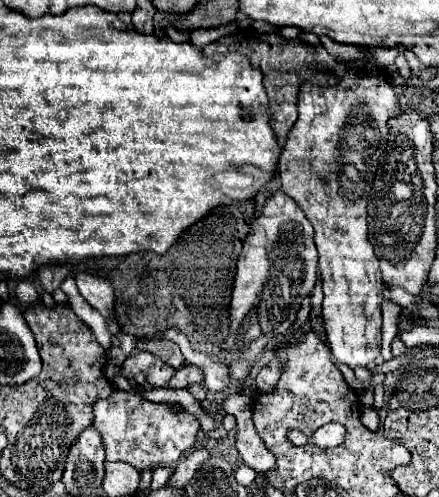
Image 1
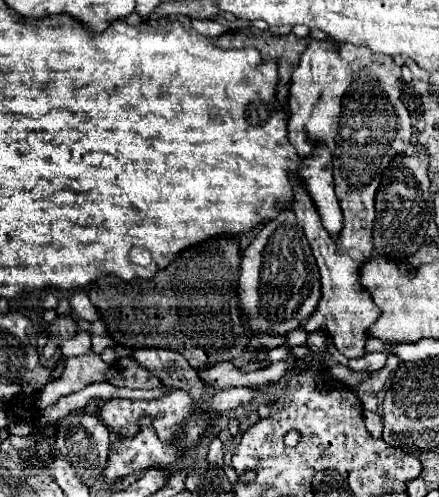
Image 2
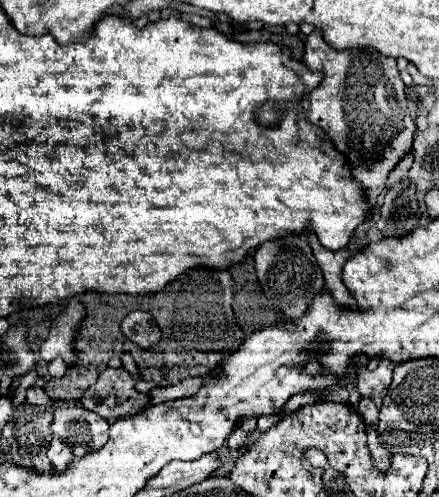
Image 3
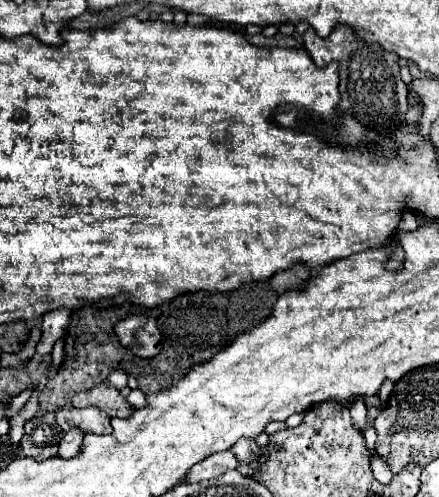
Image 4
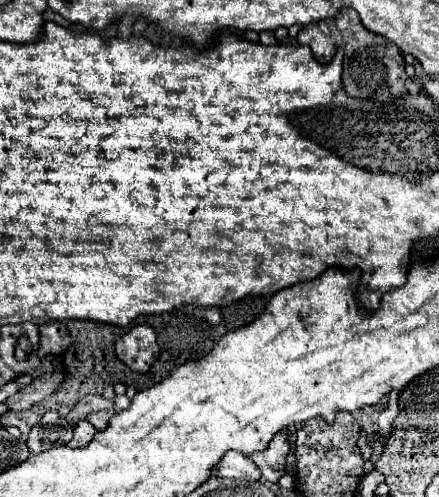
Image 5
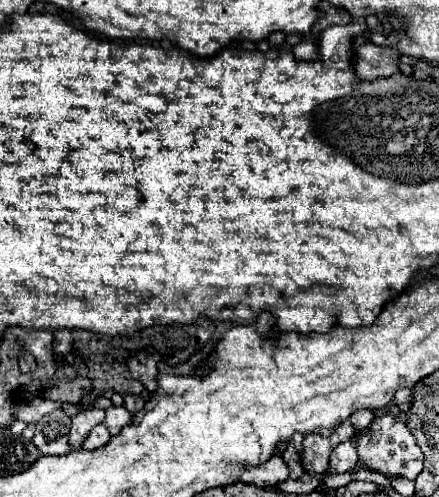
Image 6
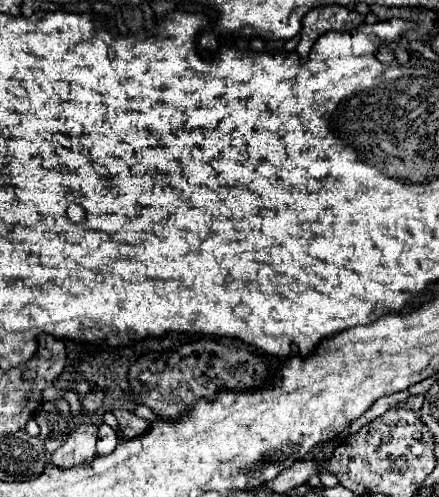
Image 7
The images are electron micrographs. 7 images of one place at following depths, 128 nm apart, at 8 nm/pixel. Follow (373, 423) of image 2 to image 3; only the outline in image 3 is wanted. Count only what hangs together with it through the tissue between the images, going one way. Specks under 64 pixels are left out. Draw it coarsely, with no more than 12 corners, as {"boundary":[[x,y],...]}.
{"boundary":[[368,424],[368,448],[378,470],[390,468],[388,450],[380,448],[376,424]]}

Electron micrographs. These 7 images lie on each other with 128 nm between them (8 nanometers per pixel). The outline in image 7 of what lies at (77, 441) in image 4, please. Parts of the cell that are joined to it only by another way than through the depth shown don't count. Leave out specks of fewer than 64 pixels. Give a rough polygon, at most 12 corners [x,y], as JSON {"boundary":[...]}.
{"boundary":[[108,424],[98,430],[98,454],[110,454],[118,444]]}

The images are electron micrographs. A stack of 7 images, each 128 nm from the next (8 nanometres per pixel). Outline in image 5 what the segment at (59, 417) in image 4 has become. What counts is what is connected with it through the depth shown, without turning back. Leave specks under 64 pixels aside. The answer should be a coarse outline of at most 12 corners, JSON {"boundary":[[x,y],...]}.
{"boundary":[[116,410],[92,412],[88,422],[96,430],[104,430]]}

